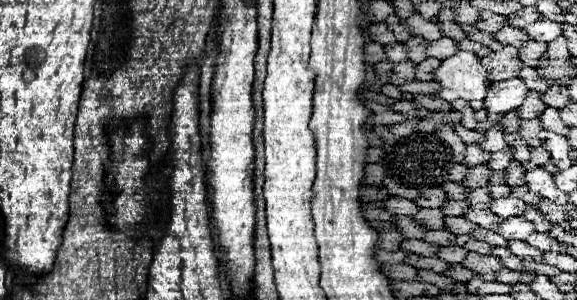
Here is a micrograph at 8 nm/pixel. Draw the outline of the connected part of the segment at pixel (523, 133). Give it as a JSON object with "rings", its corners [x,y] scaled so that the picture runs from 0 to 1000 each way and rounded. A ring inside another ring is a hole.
{"rings":[[[924,393],[924,400],[903,400],[903,407],[899,407],[896,447],[899,447],[920,493],[927,493],[927,487],[938,480],[934,460],[931,460],[934,440],[938,440],[938,407],[934,407],[931,393]]]}

